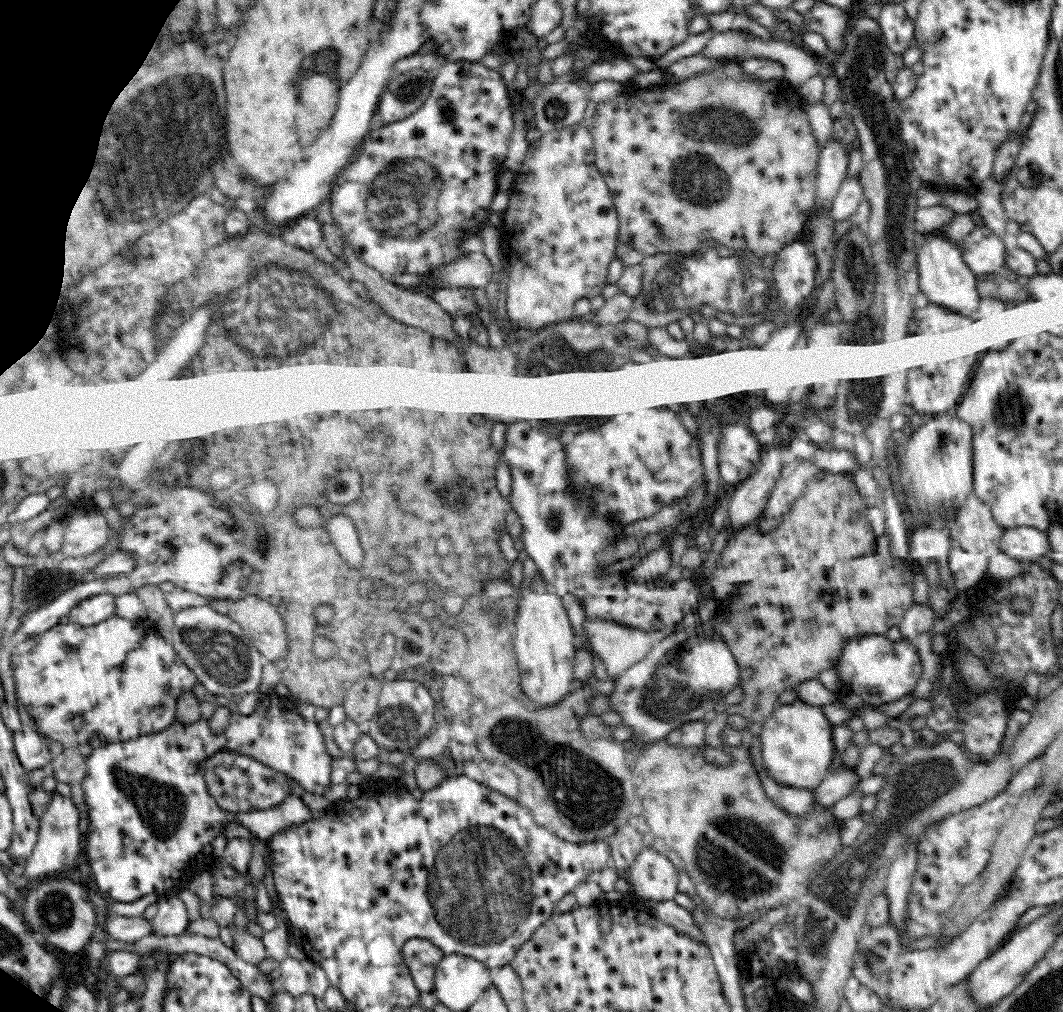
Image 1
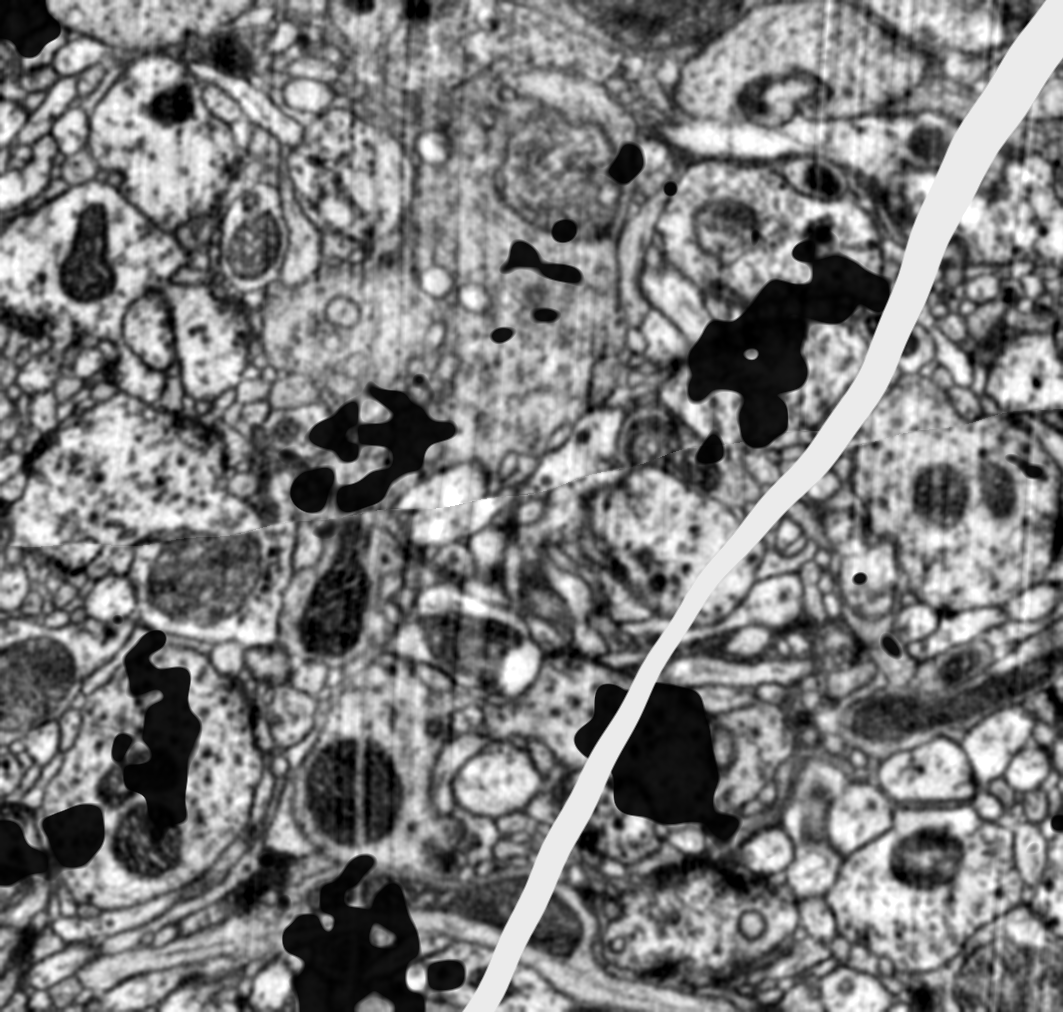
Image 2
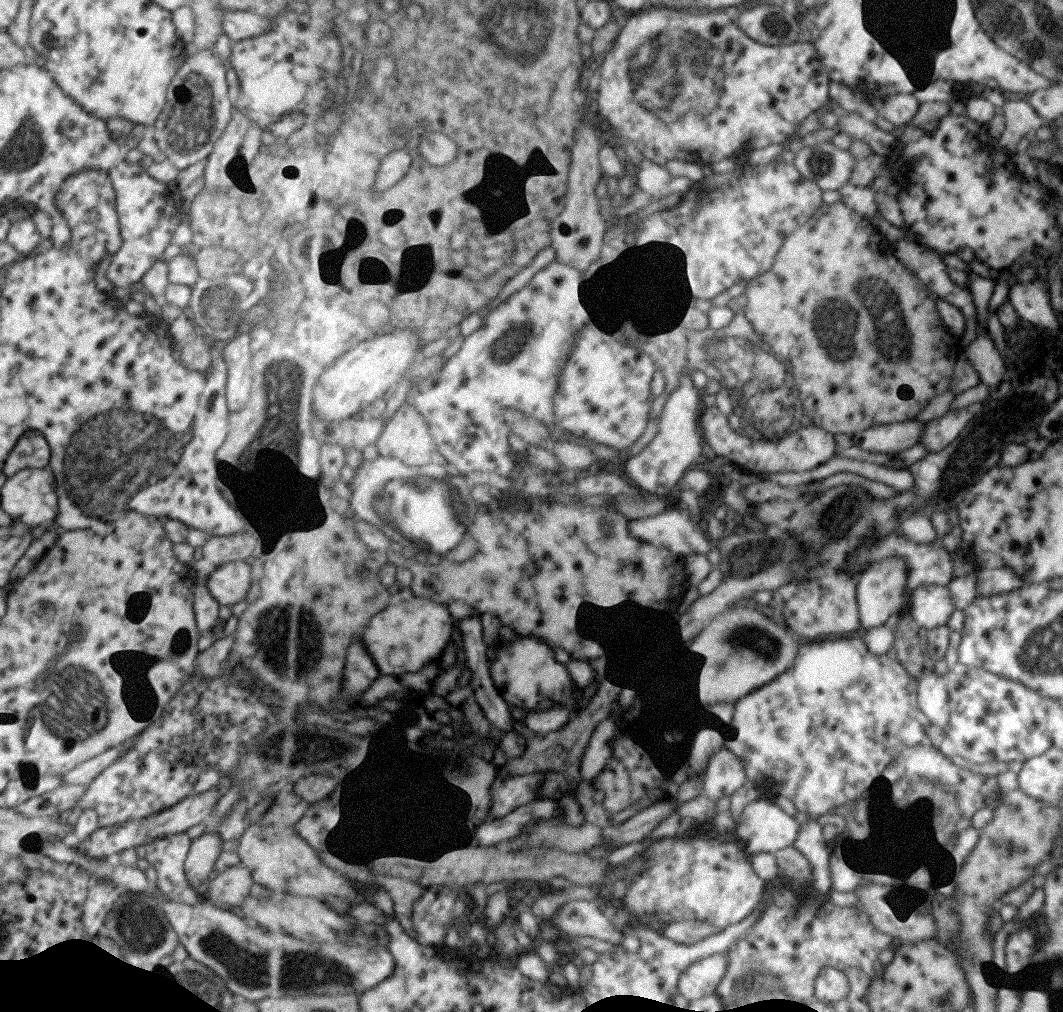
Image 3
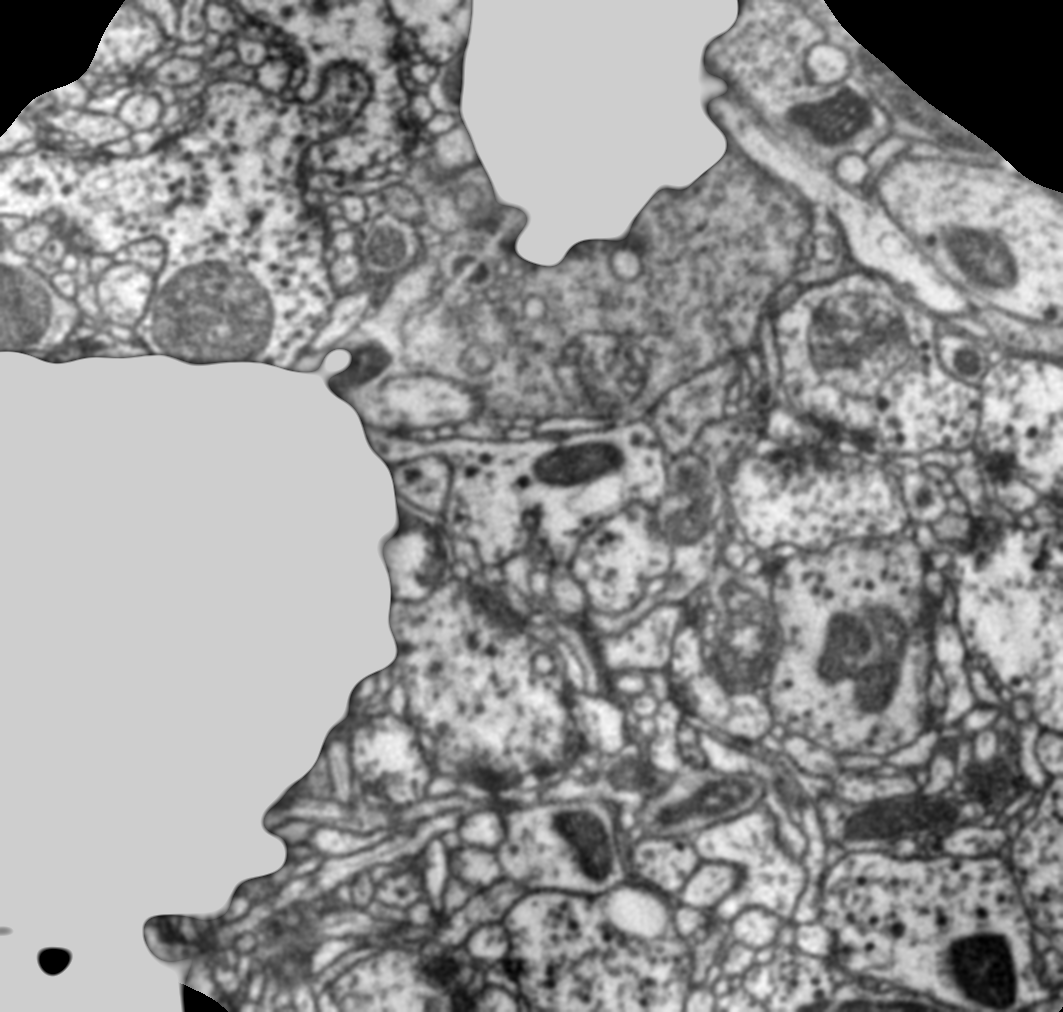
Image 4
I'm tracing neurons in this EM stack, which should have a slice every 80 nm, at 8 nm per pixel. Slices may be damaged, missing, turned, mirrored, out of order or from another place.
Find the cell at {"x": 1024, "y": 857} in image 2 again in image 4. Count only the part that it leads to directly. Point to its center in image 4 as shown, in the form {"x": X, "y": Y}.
{"x": 701, "y": 1007}

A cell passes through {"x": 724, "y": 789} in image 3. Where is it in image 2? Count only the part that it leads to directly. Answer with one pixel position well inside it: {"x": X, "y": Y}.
{"x": 816, "y": 916}

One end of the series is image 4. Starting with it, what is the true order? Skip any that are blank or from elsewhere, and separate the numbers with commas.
4, 3, 1, 2

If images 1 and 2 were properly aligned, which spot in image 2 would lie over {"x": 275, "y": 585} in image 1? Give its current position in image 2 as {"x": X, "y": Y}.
{"x": 364, "y": 288}

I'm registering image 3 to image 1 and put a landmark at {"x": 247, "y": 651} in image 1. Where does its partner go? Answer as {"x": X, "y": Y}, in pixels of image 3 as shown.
{"x": 205, "y": 143}

